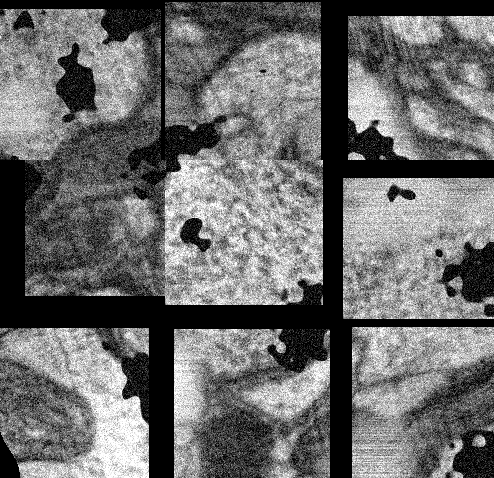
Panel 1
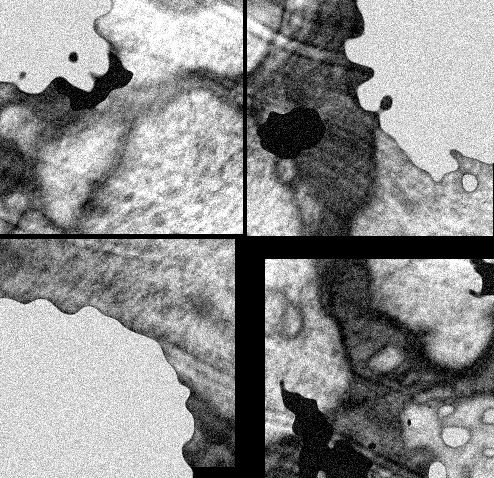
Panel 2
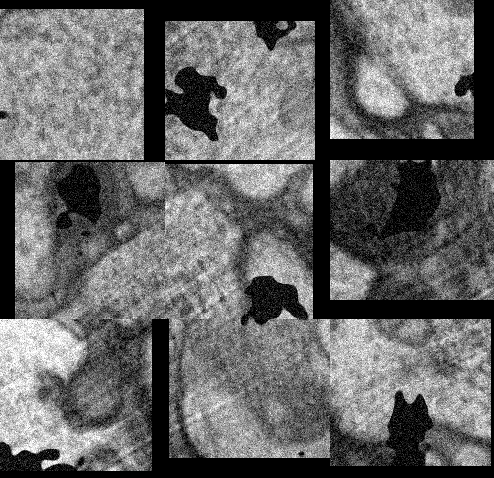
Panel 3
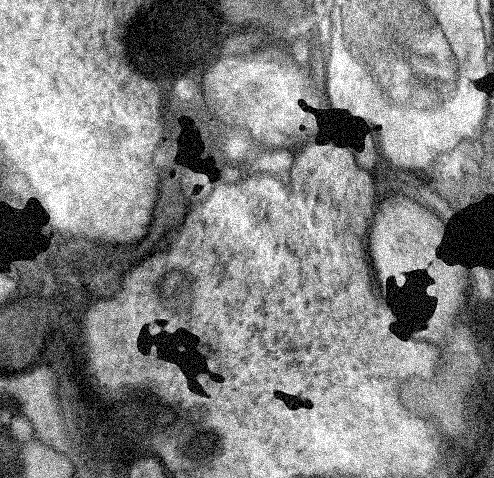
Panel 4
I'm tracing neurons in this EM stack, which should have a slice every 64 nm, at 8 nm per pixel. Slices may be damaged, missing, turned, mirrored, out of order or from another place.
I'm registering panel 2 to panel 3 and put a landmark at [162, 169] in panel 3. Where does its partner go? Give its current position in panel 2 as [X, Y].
[270, 103]

